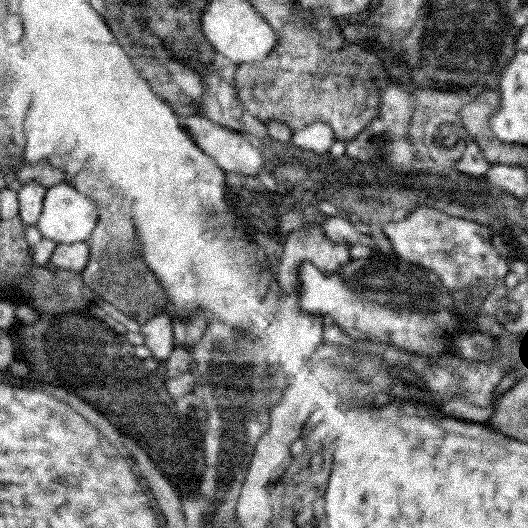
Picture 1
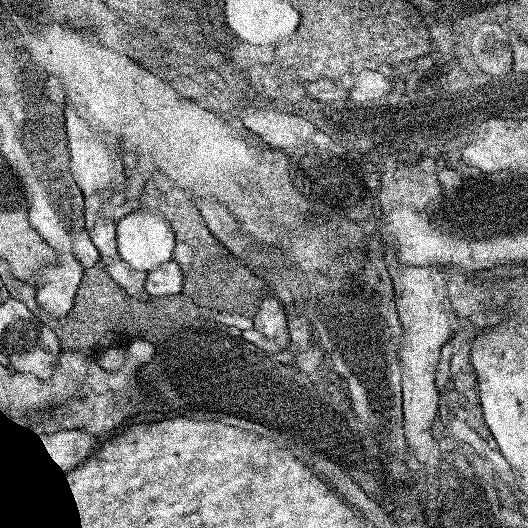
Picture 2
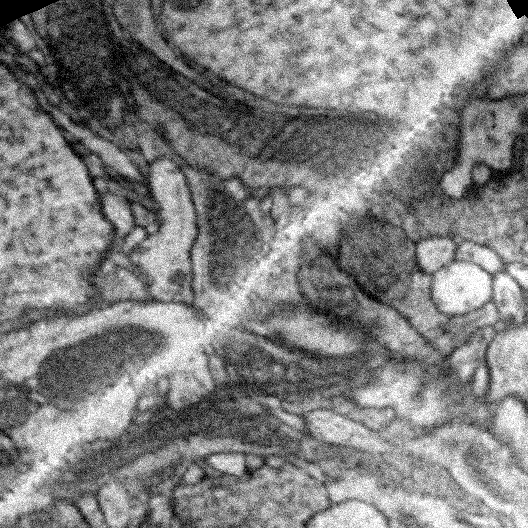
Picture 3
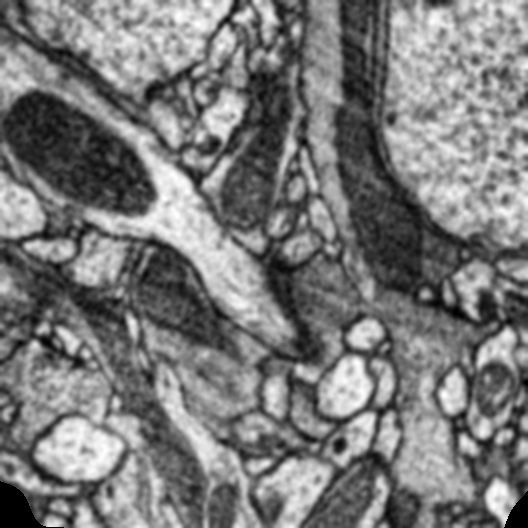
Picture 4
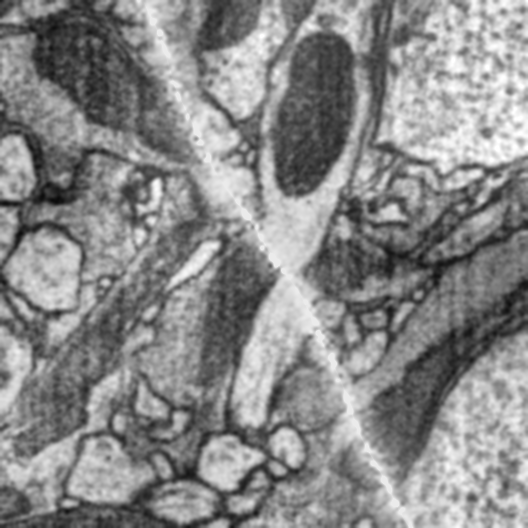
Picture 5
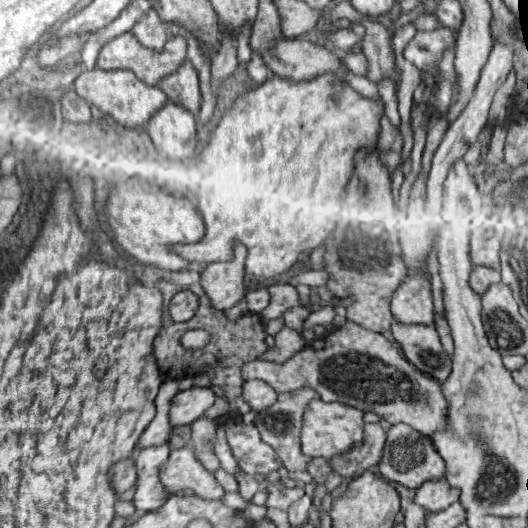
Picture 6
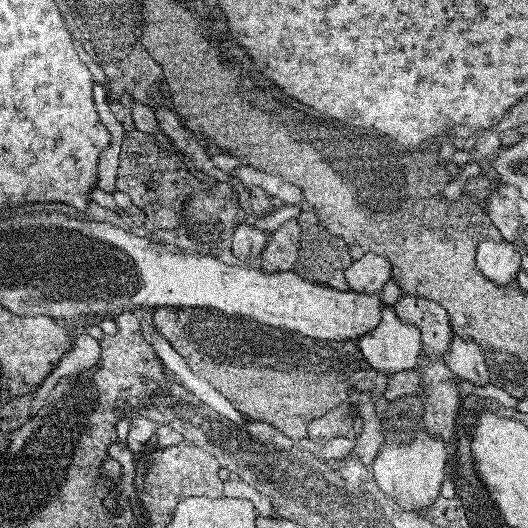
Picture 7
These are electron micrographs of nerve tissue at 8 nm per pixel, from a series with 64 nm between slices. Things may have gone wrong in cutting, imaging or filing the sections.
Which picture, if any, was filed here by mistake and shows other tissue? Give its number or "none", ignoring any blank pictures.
6

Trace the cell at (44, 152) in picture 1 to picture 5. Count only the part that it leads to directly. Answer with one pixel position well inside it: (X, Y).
(106, 475)

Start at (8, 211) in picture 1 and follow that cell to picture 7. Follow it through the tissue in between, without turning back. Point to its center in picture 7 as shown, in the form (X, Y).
(466, 361)

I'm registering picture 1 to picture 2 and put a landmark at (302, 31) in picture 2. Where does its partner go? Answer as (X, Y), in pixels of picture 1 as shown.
(273, 55)

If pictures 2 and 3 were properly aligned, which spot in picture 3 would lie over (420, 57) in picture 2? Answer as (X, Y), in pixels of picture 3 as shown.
(181, 487)

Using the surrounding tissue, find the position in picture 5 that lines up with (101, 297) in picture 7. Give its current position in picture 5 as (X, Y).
(278, 158)

